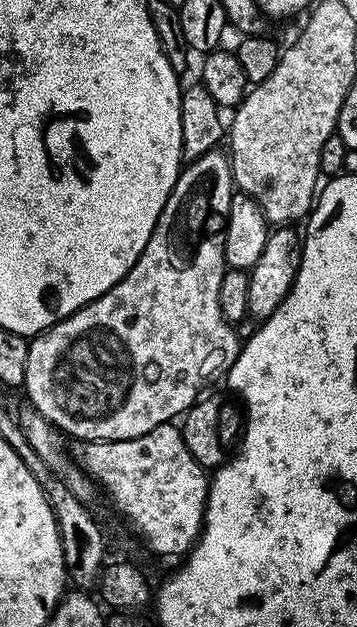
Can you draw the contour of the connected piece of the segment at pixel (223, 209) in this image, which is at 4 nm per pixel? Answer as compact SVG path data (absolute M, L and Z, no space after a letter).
M214 148L197 161L189 161L180 170L180 178L174 183L170 195L166 199L166 207L162 207L162 215L158 215L158 223L134 267L110 291L106 291L97 301L83 305L76 313L71 313L56 325L51 325L42 333L37 333L31 338L26 359L26 375L24 376L23 392L28 392L32 400L31 408L41 413L44 418L56 426L61 434L69 438L77 437L77 442L86 441L125 441L146 435L159 425L167 425L173 419L187 413L190 406L195 405L201 396L200 388L207 377L212 377L216 372L232 365L242 348L241 338L236 338L233 322L227 321L220 313L218 303L218 289L222 287L222 275L226 268L224 263L224 244L226 243L226 227L230 215L230 203L234 192L232 180L232 163L227 152L220 153L219 148Z

